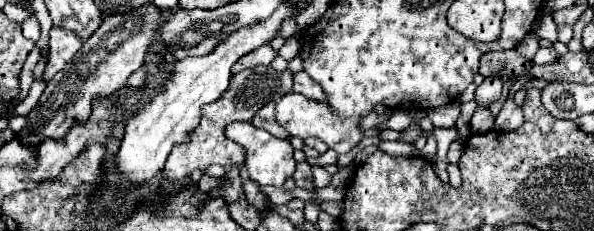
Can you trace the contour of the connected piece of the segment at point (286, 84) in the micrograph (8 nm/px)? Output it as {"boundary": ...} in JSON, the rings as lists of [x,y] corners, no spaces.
{"boundary":[[[253,66],[253,68],[247,68],[239,74],[235,74],[231,78],[231,84],[229,84],[229,90],[225,90],[225,94],[203,108],[203,116],[201,116],[201,122],[199,126],[189,134],[189,142],[181,144],[181,146],[175,146],[173,152],[169,154],[167,158],[167,164],[165,164],[165,170],[163,174],[169,178],[169,180],[185,180],[189,178],[189,174],[197,168],[205,170],[209,168],[211,164],[219,164],[219,166],[241,166],[245,162],[245,148],[241,148],[237,142],[229,140],[225,136],[225,128],[231,124],[231,122],[251,122],[251,118],[269,102],[285,96],[293,92],[293,72],[287,68],[285,72],[275,72],[273,66]]]}

